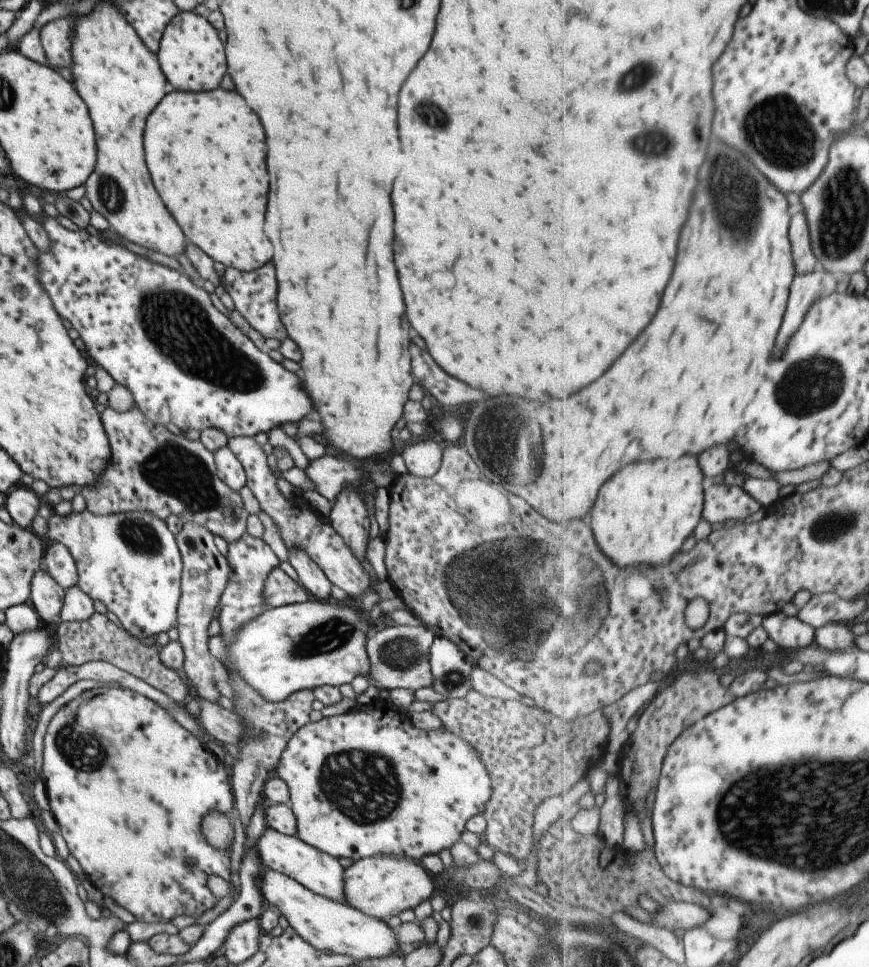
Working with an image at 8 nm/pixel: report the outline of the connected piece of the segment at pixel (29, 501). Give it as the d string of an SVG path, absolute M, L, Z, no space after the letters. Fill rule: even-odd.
M18 485L16 490L7 494L1 507L8 512L13 524L30 530L31 520L39 508L39 499L29 486Z

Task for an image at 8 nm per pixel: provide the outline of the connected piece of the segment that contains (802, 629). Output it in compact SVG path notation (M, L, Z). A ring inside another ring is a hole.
M784 611L767 615L762 619L770 638L781 648L802 649L816 644L816 628L804 623L798 616L792 617Z

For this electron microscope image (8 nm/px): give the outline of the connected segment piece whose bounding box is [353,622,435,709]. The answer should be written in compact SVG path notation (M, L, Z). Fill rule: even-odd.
M381 622L366 640L366 651L370 662L370 680L368 689L359 697L355 697L353 705L364 709L371 707L381 690L394 688L417 690L431 687L434 681L429 666L429 645L435 635L425 627L412 627Z

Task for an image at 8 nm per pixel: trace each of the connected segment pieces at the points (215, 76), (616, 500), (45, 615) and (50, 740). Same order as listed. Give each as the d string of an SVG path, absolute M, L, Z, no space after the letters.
M178 11L163 29L155 52L168 88L175 91L210 91L219 87L226 72L223 42L207 19L191 11Z
M693 454L681 456L677 462L651 458L625 466L615 478L603 484L599 502L595 502L591 524L596 541L604 554L623 568L671 562L704 516L707 484L699 460Z
M43 567L32 574L29 605L43 622L53 622L59 616L63 597L64 588L51 578Z
M97 687L85 690L59 708L49 720L42 740L40 776L44 781L49 809L59 827L61 838L67 845L69 854L79 863L85 877L104 896L111 899L135 920L143 923L166 922L180 915L198 918L205 911L213 908L218 899L206 886L208 876L215 875L230 882L230 850L215 850L207 844L199 832L199 822L207 812L219 812L233 819L233 796L229 769L206 748L195 735L187 732L171 715L142 694L116 687Z

